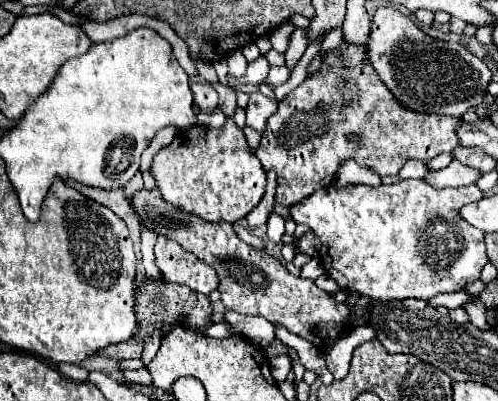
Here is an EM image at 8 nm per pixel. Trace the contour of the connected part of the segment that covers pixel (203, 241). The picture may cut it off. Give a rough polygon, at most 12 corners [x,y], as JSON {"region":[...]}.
{"region":[[134,191],[142,227],[216,271],[222,303],[326,351],[350,313],[314,281],[208,223]]}

